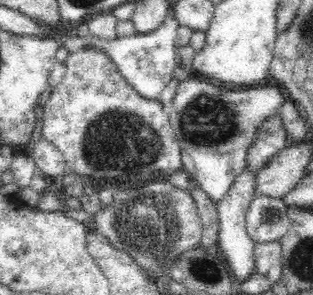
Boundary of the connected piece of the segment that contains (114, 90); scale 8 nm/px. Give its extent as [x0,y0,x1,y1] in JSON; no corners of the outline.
[41,48,182,180]

